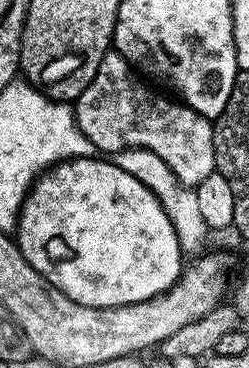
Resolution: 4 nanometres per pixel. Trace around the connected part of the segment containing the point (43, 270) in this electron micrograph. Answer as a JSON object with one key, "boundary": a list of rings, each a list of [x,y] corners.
{"boundary":[[[81,156],[75,160],[63,160],[61,164],[55,164],[47,168],[31,184],[29,192],[26,193],[22,208],[18,212],[18,224],[16,227],[16,243],[20,254],[24,254],[28,266],[32,266],[32,270],[36,270],[36,274],[44,277],[49,284],[56,286],[56,290],[68,294],[68,298],[72,298],[72,302],[83,304],[84,306],[92,306],[93,308],[128,306],[129,304],[151,300],[153,296],[161,296],[162,293],[167,292],[178,281],[178,277],[184,271],[184,263],[182,264],[184,253],[181,246],[178,245],[176,230],[172,226],[172,222],[168,222],[168,214],[164,214],[164,206],[160,206],[156,194],[152,194],[152,190],[148,190],[148,186],[144,186],[144,182],[132,178],[132,174],[125,172],[117,162],[110,161],[109,164],[106,160],[109,159]]]}

